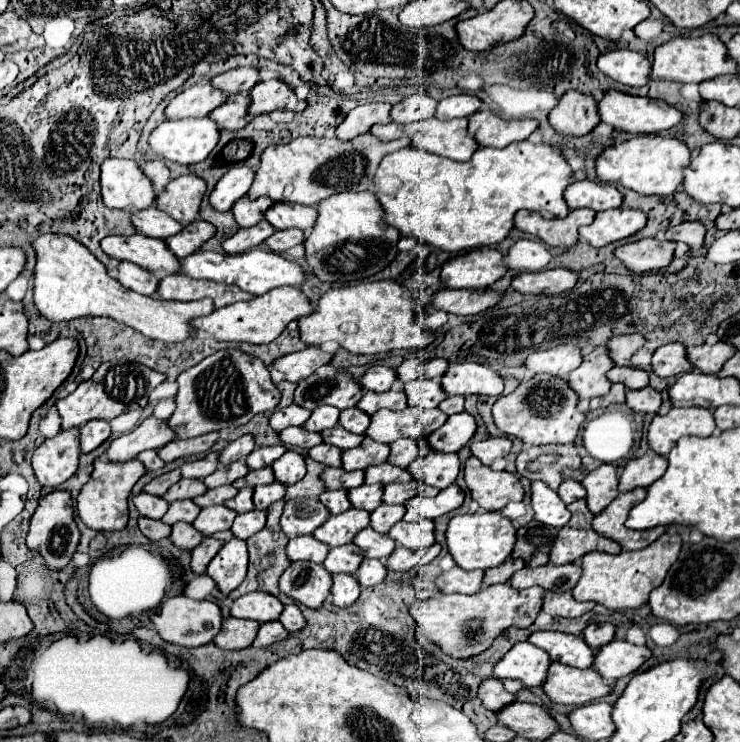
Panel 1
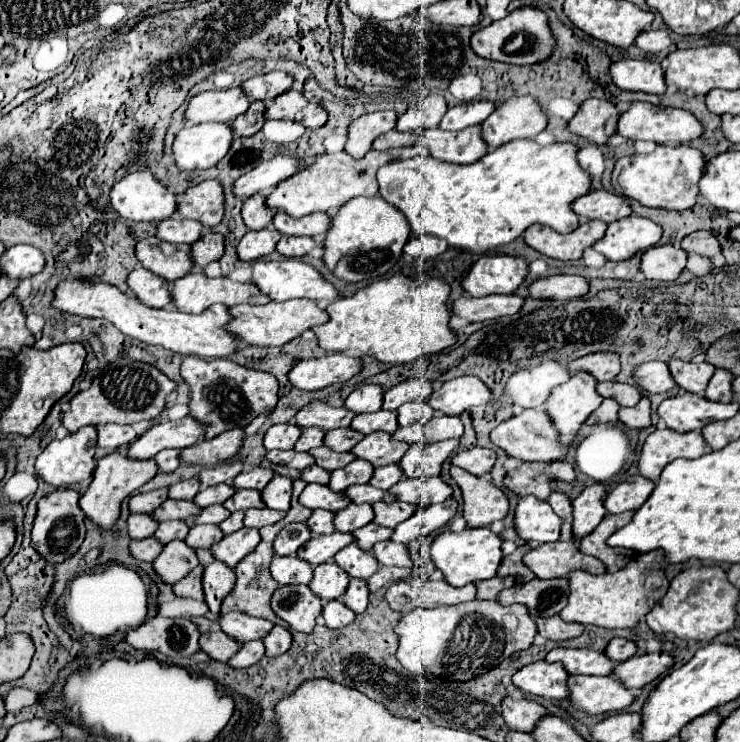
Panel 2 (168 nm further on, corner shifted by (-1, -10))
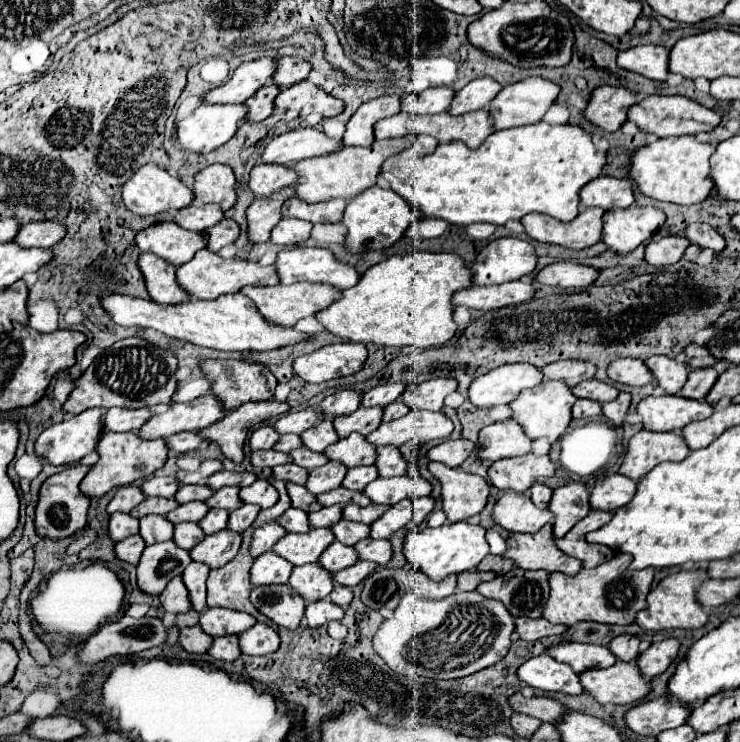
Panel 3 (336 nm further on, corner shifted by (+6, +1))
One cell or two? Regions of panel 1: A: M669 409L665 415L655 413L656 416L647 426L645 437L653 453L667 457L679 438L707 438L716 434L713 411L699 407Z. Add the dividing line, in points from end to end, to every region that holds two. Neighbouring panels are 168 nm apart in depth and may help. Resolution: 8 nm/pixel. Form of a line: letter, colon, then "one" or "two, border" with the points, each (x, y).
A: one

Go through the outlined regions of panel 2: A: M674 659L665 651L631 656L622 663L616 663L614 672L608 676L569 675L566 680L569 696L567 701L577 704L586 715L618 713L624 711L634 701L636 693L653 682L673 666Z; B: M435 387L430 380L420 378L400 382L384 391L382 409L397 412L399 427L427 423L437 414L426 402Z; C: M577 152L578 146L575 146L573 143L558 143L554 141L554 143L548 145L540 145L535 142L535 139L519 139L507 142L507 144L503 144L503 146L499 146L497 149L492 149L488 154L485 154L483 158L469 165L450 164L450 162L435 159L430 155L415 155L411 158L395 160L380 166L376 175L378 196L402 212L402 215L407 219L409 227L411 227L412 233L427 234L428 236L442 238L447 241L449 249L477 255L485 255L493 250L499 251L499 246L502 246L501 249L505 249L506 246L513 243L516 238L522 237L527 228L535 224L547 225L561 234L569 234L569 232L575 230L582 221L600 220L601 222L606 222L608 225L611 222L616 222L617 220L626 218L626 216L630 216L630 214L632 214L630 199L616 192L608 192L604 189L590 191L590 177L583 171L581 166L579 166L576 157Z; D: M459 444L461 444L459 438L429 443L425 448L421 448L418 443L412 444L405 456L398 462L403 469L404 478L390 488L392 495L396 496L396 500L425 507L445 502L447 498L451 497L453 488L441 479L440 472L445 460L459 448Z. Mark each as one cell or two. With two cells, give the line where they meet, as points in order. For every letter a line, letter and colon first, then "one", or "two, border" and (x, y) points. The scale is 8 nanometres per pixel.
A: two, border (611, 675), (614, 675), (629, 689), (636, 692)
B: two, border (425, 401), (406, 401), (395, 410)
C: two, border (589, 191), (579, 195), (569, 205), (570, 209), (581, 221)
D: two, border (439, 476), (421, 477), (404, 477)

